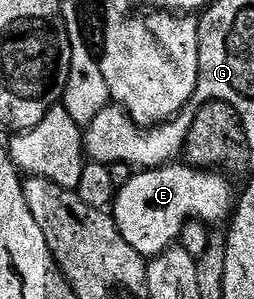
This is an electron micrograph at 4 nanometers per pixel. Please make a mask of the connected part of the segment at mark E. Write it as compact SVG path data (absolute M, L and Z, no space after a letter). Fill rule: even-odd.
M167 163L155 169L141 170L117 192L112 216L121 237L126 239L138 254L149 259L171 248L181 238L182 229L189 220L199 220L206 225L223 220L224 223L234 209L234 194L232 195L228 181L229 178L221 172L195 169L186 163Z

